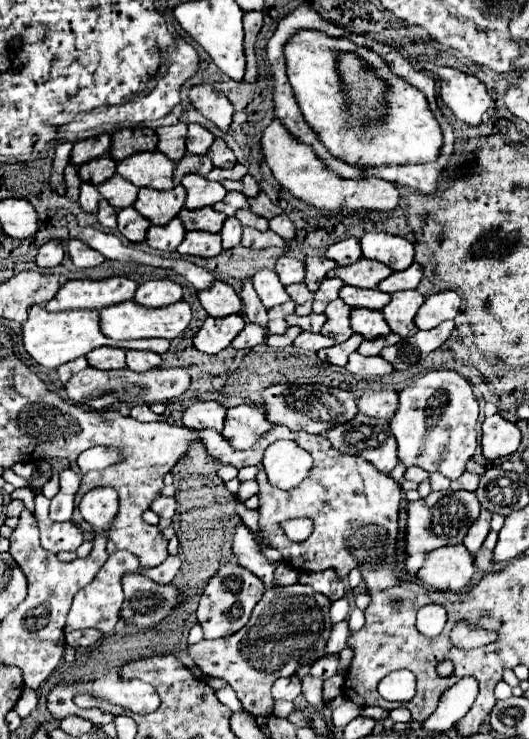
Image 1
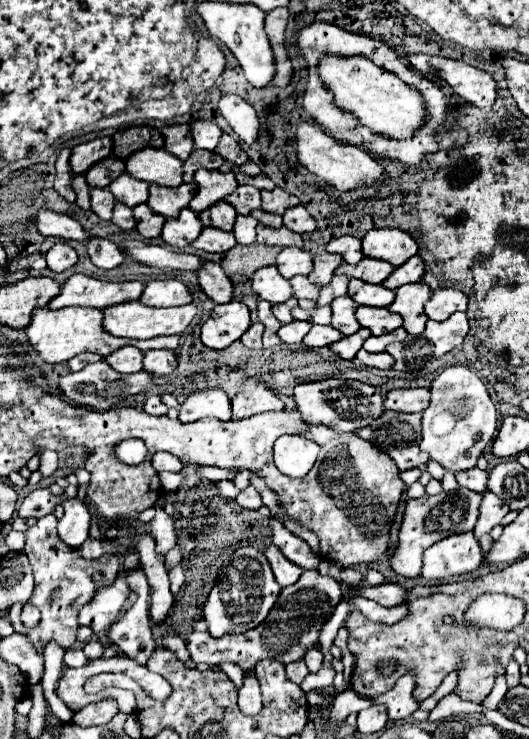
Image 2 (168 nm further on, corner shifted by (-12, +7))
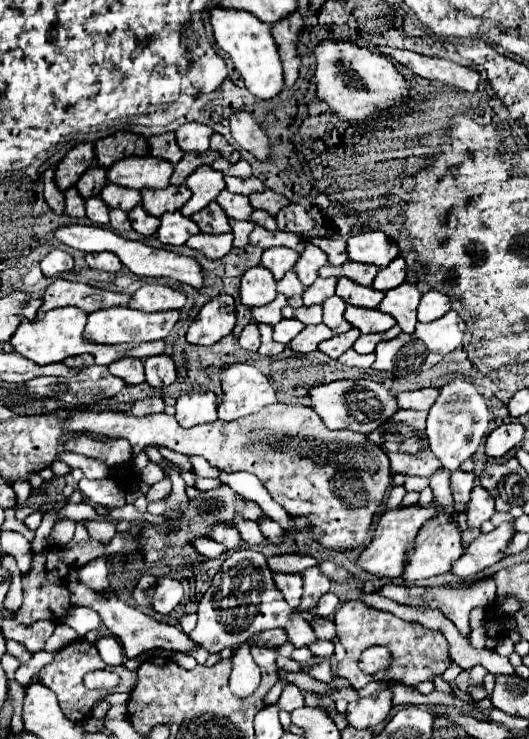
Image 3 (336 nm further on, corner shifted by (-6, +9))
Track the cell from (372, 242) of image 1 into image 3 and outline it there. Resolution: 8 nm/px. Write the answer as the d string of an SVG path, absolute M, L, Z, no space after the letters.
M366 232L348 238L348 260L352 262L364 262L364 264L374 264L378 268L386 268L396 256L398 256L398 246L386 238L382 232Z

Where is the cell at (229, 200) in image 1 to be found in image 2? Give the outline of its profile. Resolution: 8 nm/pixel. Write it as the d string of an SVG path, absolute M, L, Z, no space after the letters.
M238 186L224 200L232 204L238 214L250 214L254 208L260 208L260 190L252 186Z

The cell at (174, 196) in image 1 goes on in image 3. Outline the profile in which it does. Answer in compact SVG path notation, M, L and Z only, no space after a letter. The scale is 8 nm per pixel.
M170 184L162 190L144 188L144 190L140 190L140 194L142 194L142 206L146 208L146 212L150 212L156 218L160 218L166 212L180 210L192 196L192 192L184 184L182 186Z

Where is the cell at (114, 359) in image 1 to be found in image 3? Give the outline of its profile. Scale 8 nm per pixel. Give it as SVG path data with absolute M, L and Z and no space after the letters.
M122 358L118 362L112 362L110 374L116 378L122 378L128 386L136 386L144 382L144 364L138 358Z

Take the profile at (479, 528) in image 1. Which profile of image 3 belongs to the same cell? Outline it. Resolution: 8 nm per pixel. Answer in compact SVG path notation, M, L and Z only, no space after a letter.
M476 482L476 486L472 488L470 494L470 502L466 506L466 516L468 516L468 526L470 528L480 528L482 522L490 520L494 514L494 500L490 498L490 494L486 490L482 490L482 486Z

